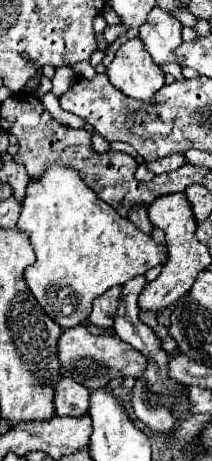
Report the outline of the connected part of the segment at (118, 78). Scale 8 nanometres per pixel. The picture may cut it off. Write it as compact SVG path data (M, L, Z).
M139 37L127 41L115 53L115 59L107 67L107 77L119 91L139 101L153 101L155 93L165 85L161 67L151 61Z

